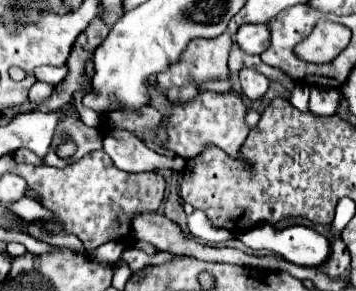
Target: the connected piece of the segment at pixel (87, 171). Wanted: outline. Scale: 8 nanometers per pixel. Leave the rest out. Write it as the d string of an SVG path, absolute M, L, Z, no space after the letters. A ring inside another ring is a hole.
M95 150L61 170L51 168L51 200L43 200L43 196L39 198L45 208L55 212L59 224L43 226L53 232L65 230L79 236L85 250L97 250L109 240L127 242L131 236L133 216L141 212L155 212L163 200L163 190L165 180L159 172L121 172L103 150Z

